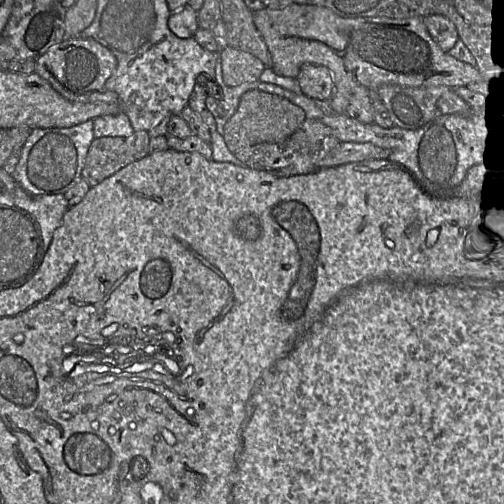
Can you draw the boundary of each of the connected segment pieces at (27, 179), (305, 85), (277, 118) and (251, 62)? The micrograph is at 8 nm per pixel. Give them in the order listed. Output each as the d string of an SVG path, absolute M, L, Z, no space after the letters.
M93 120L67 128L32 129L21 148L21 157L12 177L29 194L65 194L82 179L86 156L94 139Z
M304 64L296 77L302 93L312 99L331 101L334 82L330 70L321 65Z
M253 89L245 92L235 113L224 125L222 137L233 154L260 143L278 143L289 138L306 120L305 111L276 94Z
M228 45L221 46L219 59L223 81L229 87L258 81L266 68L254 55Z

